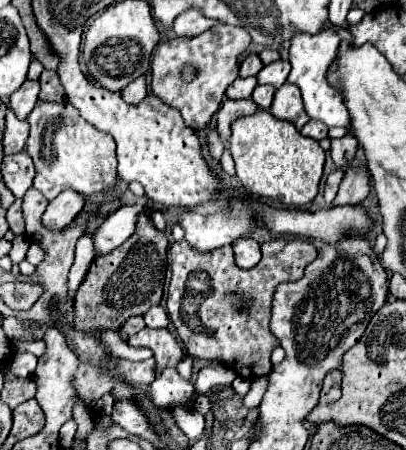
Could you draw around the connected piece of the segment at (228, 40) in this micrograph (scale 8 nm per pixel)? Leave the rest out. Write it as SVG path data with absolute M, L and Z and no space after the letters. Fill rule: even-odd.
M221 25L213 31L205 31L191 39L171 39L161 43L151 57L151 91L169 107L177 109L191 129L203 129L209 125L211 117L215 115L227 87L239 77L239 55L249 47L251 35L235 25ZM185 63L193 63L199 73L193 83L183 83L181 67Z

